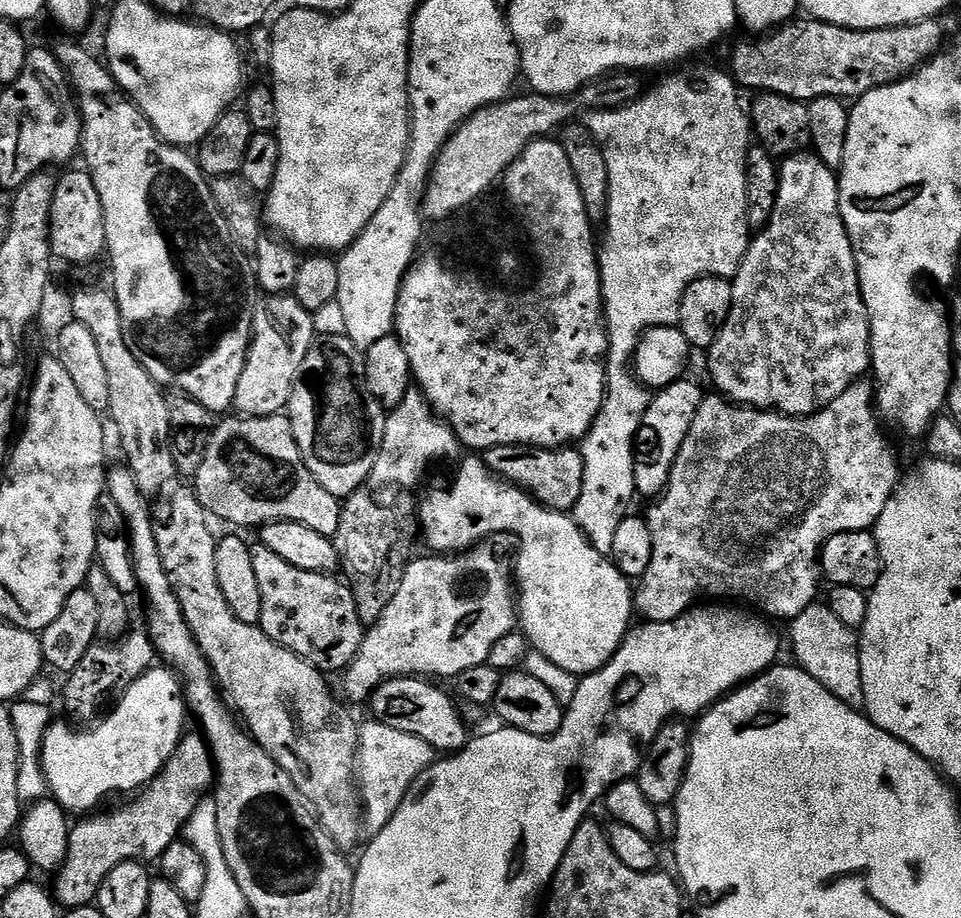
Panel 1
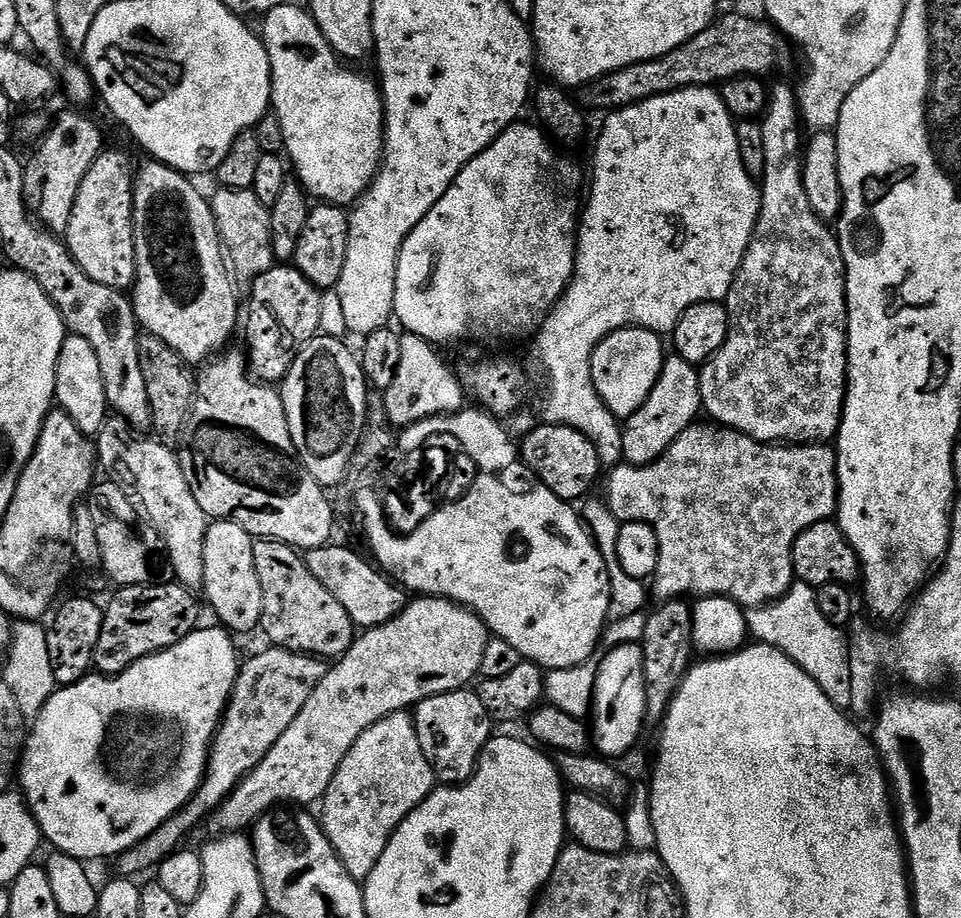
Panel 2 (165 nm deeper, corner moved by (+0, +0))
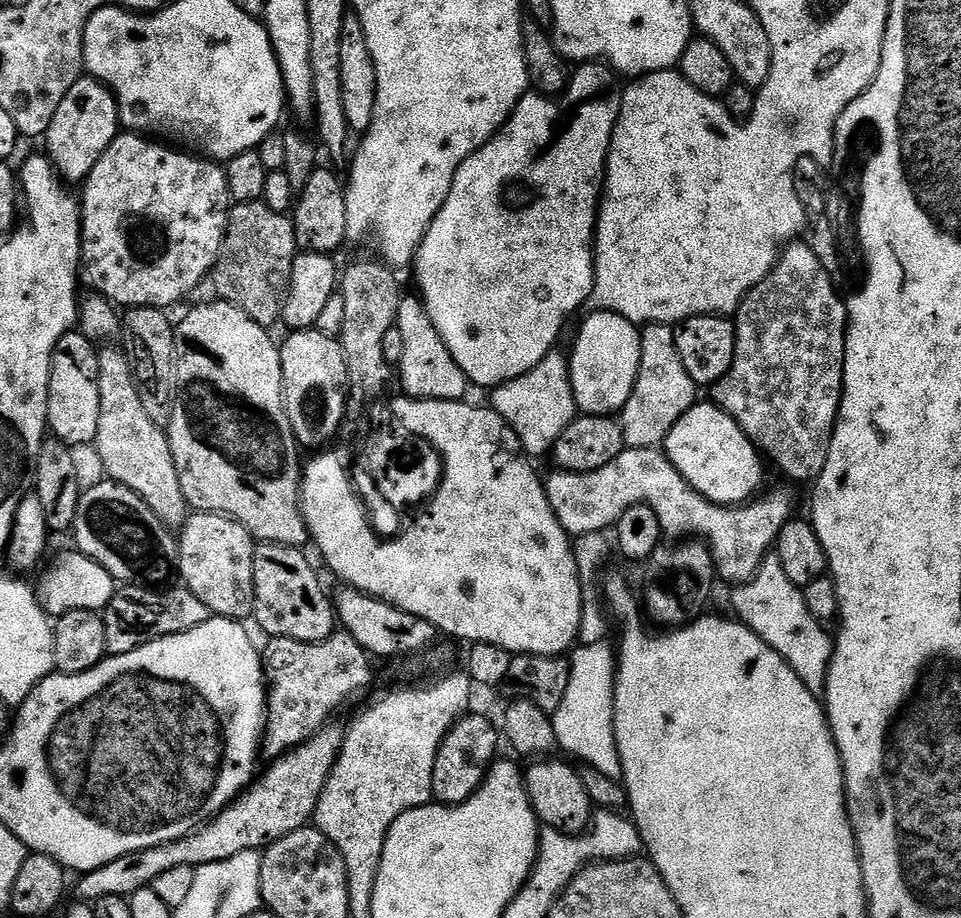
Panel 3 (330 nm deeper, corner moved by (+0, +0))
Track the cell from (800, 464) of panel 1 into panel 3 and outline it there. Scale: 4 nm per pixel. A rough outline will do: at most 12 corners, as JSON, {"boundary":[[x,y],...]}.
{"boundary":[[659,447],[556,470],[569,537],[645,504],[665,537],[703,540],[719,579],[754,578],[794,516],[784,488],[712,504]]}

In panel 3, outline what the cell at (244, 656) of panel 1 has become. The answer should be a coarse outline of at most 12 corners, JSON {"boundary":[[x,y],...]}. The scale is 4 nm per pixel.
{"boundary":[[123,347],[99,349],[96,456],[169,529],[190,515]]}

